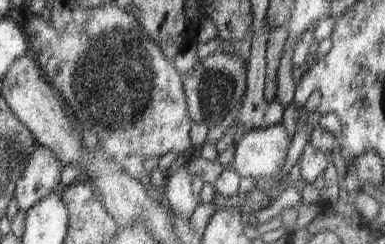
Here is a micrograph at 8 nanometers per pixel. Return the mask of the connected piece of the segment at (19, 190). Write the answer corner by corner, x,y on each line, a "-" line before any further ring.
36,146
25,164
23,175
16,183
17,206
27,211
39,200
60,191
63,188
60,182
62,168
62,162
54,156
52,150

